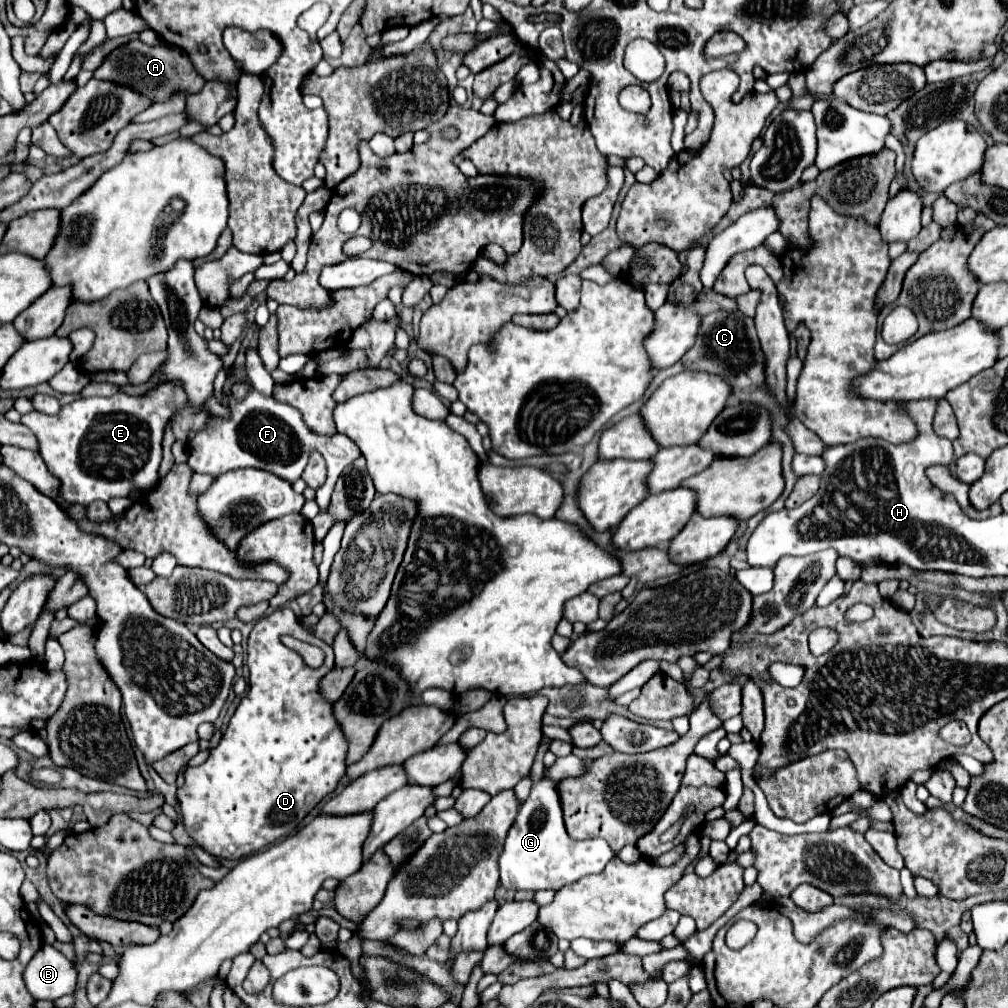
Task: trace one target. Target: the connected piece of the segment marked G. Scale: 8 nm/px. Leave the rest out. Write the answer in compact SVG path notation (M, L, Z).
M544 775L538 783L532 785L530 797L522 803L520 813L506 837L504 853L500 857L500 881L506 889L514 891L558 891L566 883L574 883L586 875L600 873L614 855L616 853L604 839L574 841L566 833L558 783Z

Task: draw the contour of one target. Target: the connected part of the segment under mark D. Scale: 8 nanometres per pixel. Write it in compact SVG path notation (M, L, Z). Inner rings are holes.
M278 609L256 621L248 637L248 669L250 669L250 691L242 697L238 709L230 717L226 733L220 743L210 749L210 757L200 767L186 769L186 783L178 787L180 815L186 823L188 835L210 855L222 859L242 859L258 853L266 845L288 837L298 831L298 823L328 795L336 789L340 779L346 775L346 751L348 739L342 733L340 723L334 717L334 703L320 693L320 679L332 667L332 647L322 639L308 633L294 615L292 609ZM282 635L292 635L300 641L318 645L324 649L324 665L312 669L304 659L280 643Z

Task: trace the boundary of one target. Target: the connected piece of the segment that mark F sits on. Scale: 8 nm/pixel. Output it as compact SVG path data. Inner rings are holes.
M232 375L232 379L226 385L226 401L228 401L228 411L230 417L218 417L214 415L202 431L194 439L186 443L188 455L190 455L190 467L194 467L196 473L208 473L212 477L218 477L222 473L228 473L232 469L244 469L244 467L254 467L254 469L264 469L270 471L290 483L299 479L308 465L308 457L312 451L320 451L322 457L328 463L328 479L323 488L317 490L315 500L319 506L319 513L326 513L331 501L331 495L338 477L346 466L350 465L358 455L358 447L352 439L346 439L346 435L334 433L334 435L318 435L312 433L304 421L298 409L278 403L272 395L264 395L254 389L248 377L238 377ZM244 383L248 387L248 393L242 401L236 401L232 393L232 385Z

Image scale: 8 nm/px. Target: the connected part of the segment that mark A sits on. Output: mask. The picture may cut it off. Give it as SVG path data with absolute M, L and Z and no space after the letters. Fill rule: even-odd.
M132 41L108 55L108 59L94 71L96 79L106 79L114 83L122 83L150 95L156 103L168 99L172 93L184 89L188 93L198 93L204 87L204 79L194 71L190 57L184 49L174 47L170 43L160 43L156 47L148 47L142 41Z

